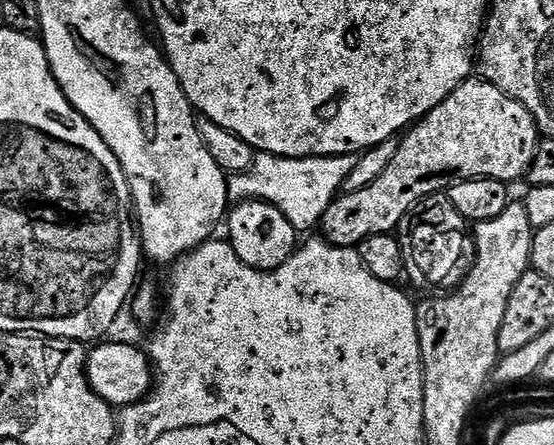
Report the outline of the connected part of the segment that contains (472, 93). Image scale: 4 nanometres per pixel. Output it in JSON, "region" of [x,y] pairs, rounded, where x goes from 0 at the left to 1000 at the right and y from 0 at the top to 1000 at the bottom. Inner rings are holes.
{"region":[[[872,173],[838,178],[800,229],[778,245],[778,254],[771,254],[765,267],[751,270],[736,288],[735,301],[717,324],[713,353],[706,353],[706,371],[699,371],[699,380],[691,380],[691,389],[677,398],[670,416],[646,429],[610,436],[590,479],[583,479],[576,503],[578,526],[599,555],[644,560],[655,542],[662,542],[662,533],[715,521],[733,499],[745,463],[765,452],[773,438],[801,431],[838,402],[897,402],[913,416],[924,413],[924,402],[946,404],[969,351],[971,319],[966,263],[951,254],[942,231],[915,218],[908,200]]]}

